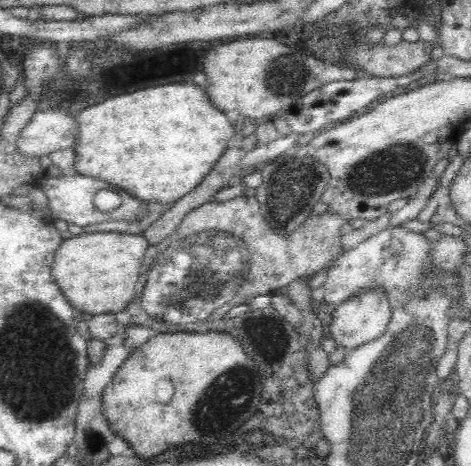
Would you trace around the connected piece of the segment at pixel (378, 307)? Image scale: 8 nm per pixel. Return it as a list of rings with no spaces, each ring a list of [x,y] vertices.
[[[372,289],[367,293],[358,295],[358,298],[350,298],[348,302],[344,302],[342,306],[338,306],[334,310],[327,337],[333,339],[337,346],[342,346],[346,353],[352,352],[356,348],[360,348],[360,346],[364,346],[368,342],[374,342],[376,338],[380,339],[384,336],[392,312],[384,291],[382,289]]]

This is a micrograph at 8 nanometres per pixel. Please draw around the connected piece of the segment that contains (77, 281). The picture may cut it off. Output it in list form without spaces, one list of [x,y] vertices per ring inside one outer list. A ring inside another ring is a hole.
[[[117,231],[82,233],[64,239],[56,251],[52,276],[66,299],[78,312],[116,314],[126,308],[139,290],[142,259],[149,246],[144,235]]]

